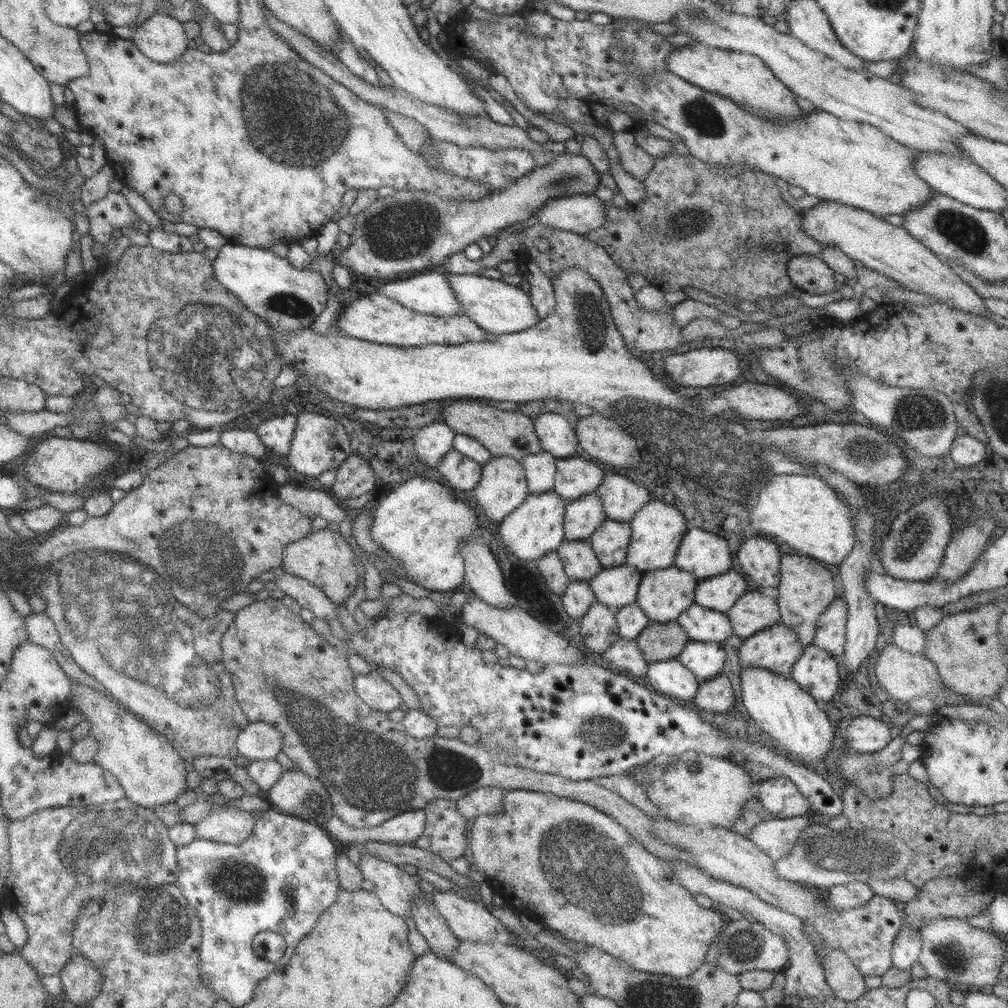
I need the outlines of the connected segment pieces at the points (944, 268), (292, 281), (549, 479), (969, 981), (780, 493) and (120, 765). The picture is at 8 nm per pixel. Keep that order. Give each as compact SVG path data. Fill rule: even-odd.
M823 200L819 205L804 209L800 214L804 233L823 245L834 245L842 249L846 256L852 260L860 260L864 267L880 272L914 292L932 296L938 303L946 302L958 310L983 318L990 316L990 310L984 303L985 298L904 227L892 225L871 212L835 201Z
M227 242L219 249L212 267L222 286L234 293L250 312L266 320L276 333L286 335L290 331L300 331L312 325L316 316L326 308L328 286L320 272L298 269L269 248Z
M542 451L538 454L524 456L520 460L525 469L529 494L552 491L555 484L557 458L550 452Z
M952 917L929 921L919 933L923 946L917 962L926 969L928 977L935 977L961 991L984 990L1004 982L999 978L1005 957L1001 934L974 928L966 920Z
M771 474L769 478L770 482L756 496L756 502L748 514L754 530L788 544L793 552L798 550L799 555L839 566L855 548L856 542L849 511L836 491L816 476Z
M71 682L69 698L76 700L75 712L82 714L83 720L92 724L89 736L99 743L94 762L111 772L123 787L127 800L144 808L154 810L156 805L176 802L188 789L186 775L188 768L180 752L172 742L158 731L150 728L142 719L114 699L108 699L100 692Z

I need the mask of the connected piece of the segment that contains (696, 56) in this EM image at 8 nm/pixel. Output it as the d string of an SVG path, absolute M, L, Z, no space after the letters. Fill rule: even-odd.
M692 42L674 50L667 59L667 70L714 94L726 96L736 104L752 110L758 118L768 120L796 120L804 118L804 110L796 103L796 95L770 71L770 68L752 54L720 50L702 43Z

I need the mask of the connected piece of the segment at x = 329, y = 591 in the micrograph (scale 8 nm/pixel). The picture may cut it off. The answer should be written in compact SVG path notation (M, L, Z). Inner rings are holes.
M326 528L310 532L308 535L287 546L284 560L282 560L282 569L288 574L308 580L314 586L321 588L334 604L341 606L345 604L349 596L354 594L360 583L358 561L357 563L354 561L359 558L338 531Z

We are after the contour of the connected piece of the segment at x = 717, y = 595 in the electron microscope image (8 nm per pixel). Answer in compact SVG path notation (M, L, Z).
M730 569L724 574L700 580L695 590L695 603L727 613L747 591L748 582L743 575Z

